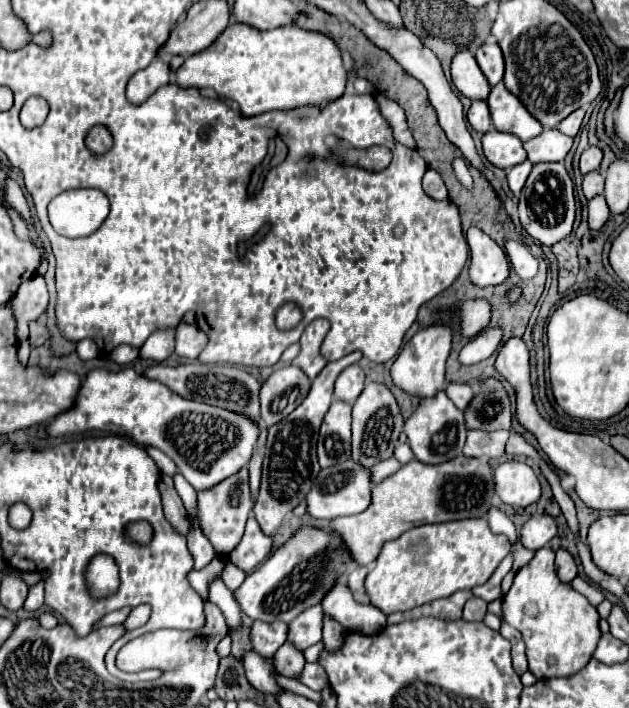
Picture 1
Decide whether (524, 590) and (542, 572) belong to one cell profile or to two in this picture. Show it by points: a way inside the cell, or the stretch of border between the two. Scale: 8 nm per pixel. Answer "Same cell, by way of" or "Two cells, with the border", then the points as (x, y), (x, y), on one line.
Same cell, by way of (533, 582)

